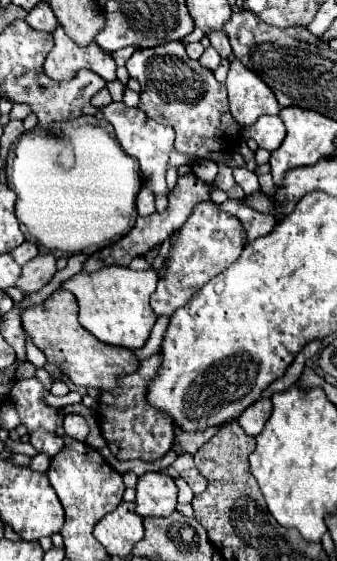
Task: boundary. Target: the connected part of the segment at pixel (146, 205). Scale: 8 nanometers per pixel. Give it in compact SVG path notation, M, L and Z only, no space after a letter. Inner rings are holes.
M142 188L140 190L140 194L138 194L138 200L136 200L136 208L138 208L138 214L140 216L150 216L150 214L154 214L154 194L150 192L150 190L146 190L146 188Z

